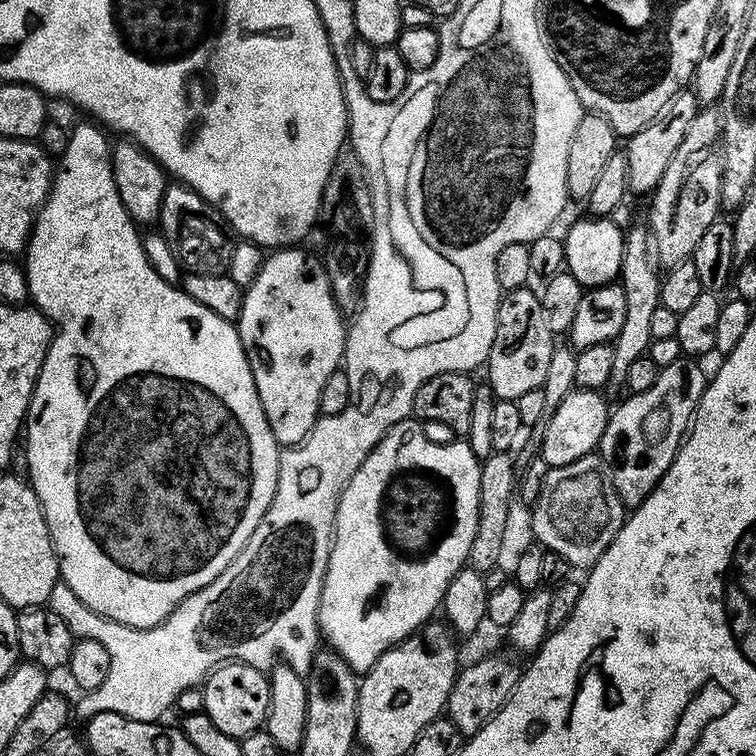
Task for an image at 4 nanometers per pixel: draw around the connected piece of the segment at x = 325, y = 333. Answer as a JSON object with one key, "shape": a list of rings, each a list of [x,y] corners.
{"shape":[[[284,246],[279,250],[273,251],[271,255],[265,259],[263,266],[258,270],[258,274],[244,293],[244,301],[242,302],[242,310],[238,321],[238,331],[240,333],[240,341],[244,347],[244,352],[248,356],[250,362],[250,370],[254,374],[254,382],[258,390],[258,398],[262,402],[262,410],[266,414],[266,422],[270,426],[270,430],[274,434],[276,443],[281,446],[291,446],[293,444],[301,444],[310,434],[312,427],[316,425],[318,417],[321,415],[319,400],[322,398],[323,387],[326,386],[327,379],[341,367],[344,358],[344,342],[346,339],[346,324],[343,324],[342,313],[336,298],[332,295],[332,287],[328,281],[328,275],[324,269],[321,257],[311,256],[308,252],[303,252],[300,246]]]}

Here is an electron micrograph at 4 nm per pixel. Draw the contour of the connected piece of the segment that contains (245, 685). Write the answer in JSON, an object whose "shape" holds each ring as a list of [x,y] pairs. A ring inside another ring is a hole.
{"shape":[[[225,662],[214,668],[202,685],[204,704],[202,711],[222,730],[237,738],[261,731],[268,719],[270,706],[270,680],[261,669],[249,664]]]}

